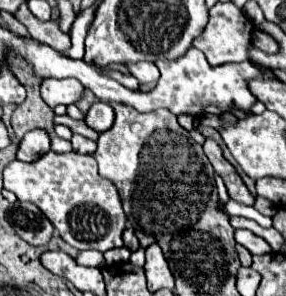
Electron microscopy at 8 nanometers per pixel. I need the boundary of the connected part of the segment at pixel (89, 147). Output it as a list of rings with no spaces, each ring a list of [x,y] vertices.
[[[74,134],[74,138],[70,142],[72,142],[74,152],[78,152],[78,154],[94,154],[96,152],[96,142],[88,140],[88,138],[80,136],[80,134]]]

